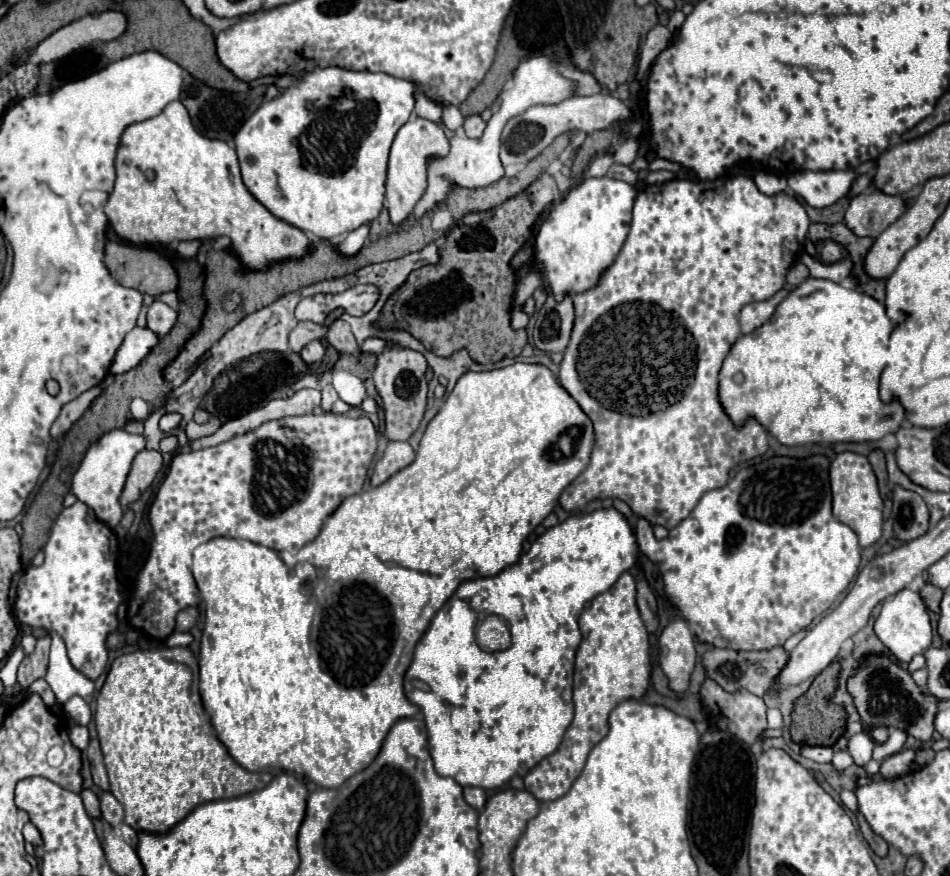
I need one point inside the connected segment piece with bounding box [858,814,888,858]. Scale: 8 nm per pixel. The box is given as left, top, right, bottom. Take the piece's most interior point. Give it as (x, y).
(876, 843)

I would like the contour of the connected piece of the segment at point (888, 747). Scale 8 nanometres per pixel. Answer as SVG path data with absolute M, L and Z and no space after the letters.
M894 730L894 732L890 734L890 738L888 738L886 744L880 744L880 746L874 748L874 750L876 750L876 758L878 758L878 760L884 760L886 756L892 756L892 754L900 752L902 746L904 746L904 740L906 740L906 734L904 734L902 730Z

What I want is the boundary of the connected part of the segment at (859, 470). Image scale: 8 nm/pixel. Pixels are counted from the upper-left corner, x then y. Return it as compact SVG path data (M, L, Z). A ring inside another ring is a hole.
M842 452L830 464L830 488L832 488L832 512L834 516L850 526L862 548L874 544L882 536L882 512L884 502L880 498L878 482L872 472L872 466L864 454Z

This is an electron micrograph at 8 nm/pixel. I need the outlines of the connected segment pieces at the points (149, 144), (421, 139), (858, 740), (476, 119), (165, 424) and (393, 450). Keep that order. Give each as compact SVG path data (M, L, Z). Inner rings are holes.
M180 100L170 102L158 116L132 124L124 130L116 154L116 184L104 206L104 212L109 225L120 238L140 246L166 246L172 242L214 240L226 236L230 238L232 252L240 256L240 264L244 264L244 268L252 268L252 272L264 272L268 270L268 264L278 264L280 260L300 260L300 256L308 254L308 244L312 244L300 228L274 218L246 190L242 184L236 152L222 140L200 136L194 130ZM146 168L154 168L154 182L144 180L142 172Z
M414 118L398 130L390 150L388 178L385 183L384 207L390 212L392 224L398 226L412 214L412 208L418 204L420 196L424 196L424 188L428 186L428 160L446 156L448 148L450 144L448 144L448 138L444 136L444 128L430 120Z
M854 734L848 738L848 752L852 754L858 766L864 766L872 760L872 748L874 744L864 734Z
M468 116L464 120L464 134L468 138L480 138L484 128L486 128L486 124L484 124L484 120L480 116Z
M166 414L160 420L160 428L164 434L170 434L178 424L180 424L180 414Z
M388 442L382 458L374 466L374 472L370 476L370 484L380 486L392 474L406 468L412 460L414 460L414 450L408 442Z

